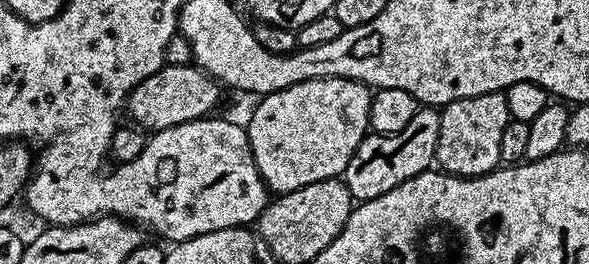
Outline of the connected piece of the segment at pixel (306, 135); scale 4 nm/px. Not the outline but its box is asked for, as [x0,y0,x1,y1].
[246,80,373,194]

